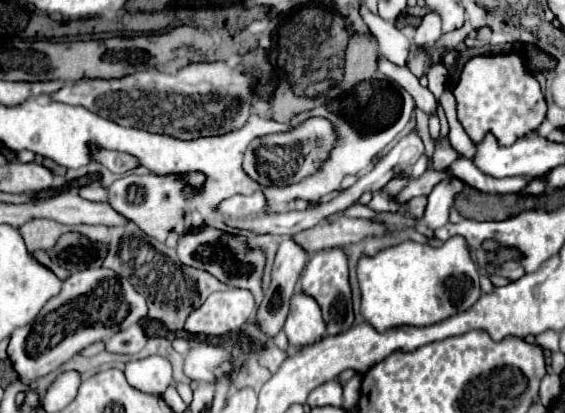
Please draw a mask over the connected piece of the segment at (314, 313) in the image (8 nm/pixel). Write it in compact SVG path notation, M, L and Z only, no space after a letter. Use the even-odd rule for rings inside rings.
M296 292L290 300L290 314L284 324L284 332L288 336L290 346L312 346L312 342L320 342L326 336L326 326L322 320L320 306L314 298Z

